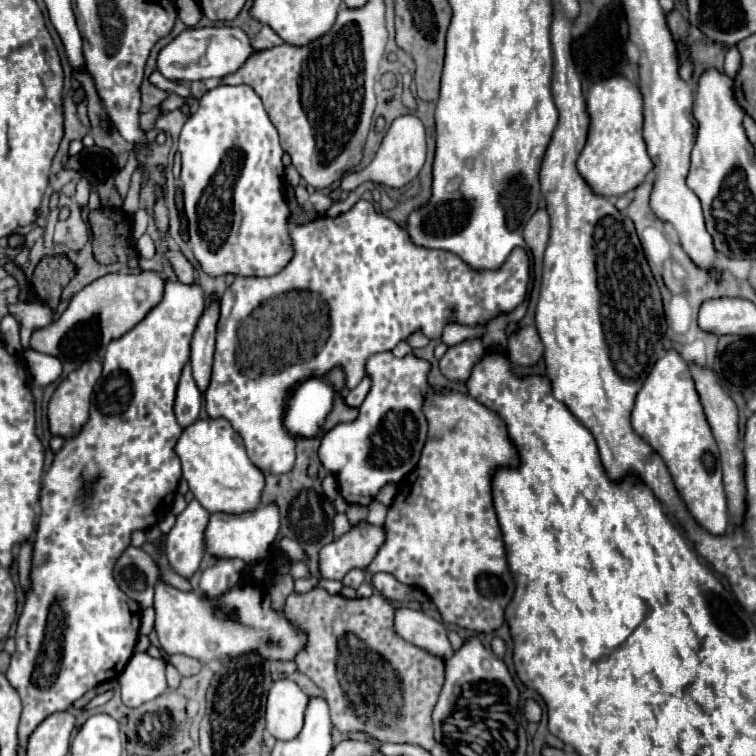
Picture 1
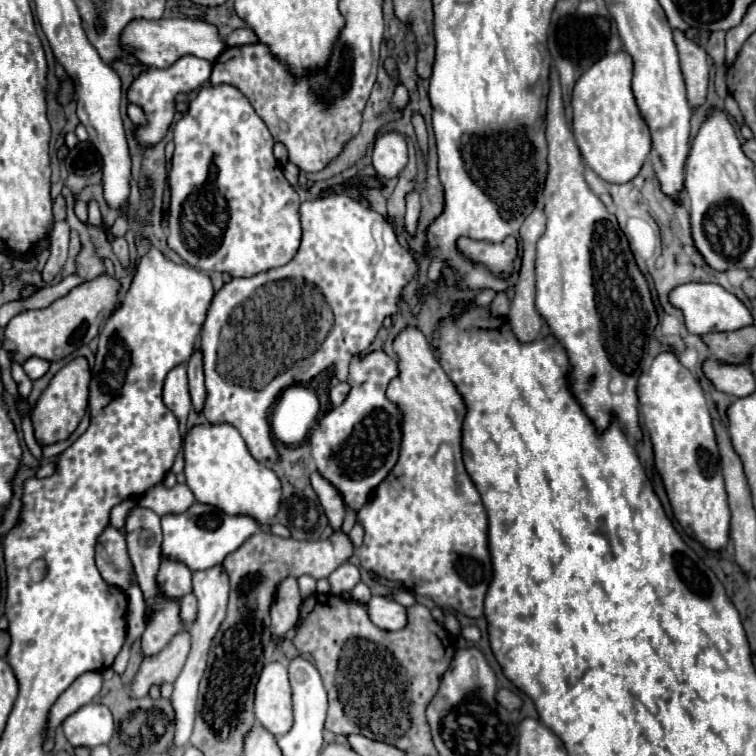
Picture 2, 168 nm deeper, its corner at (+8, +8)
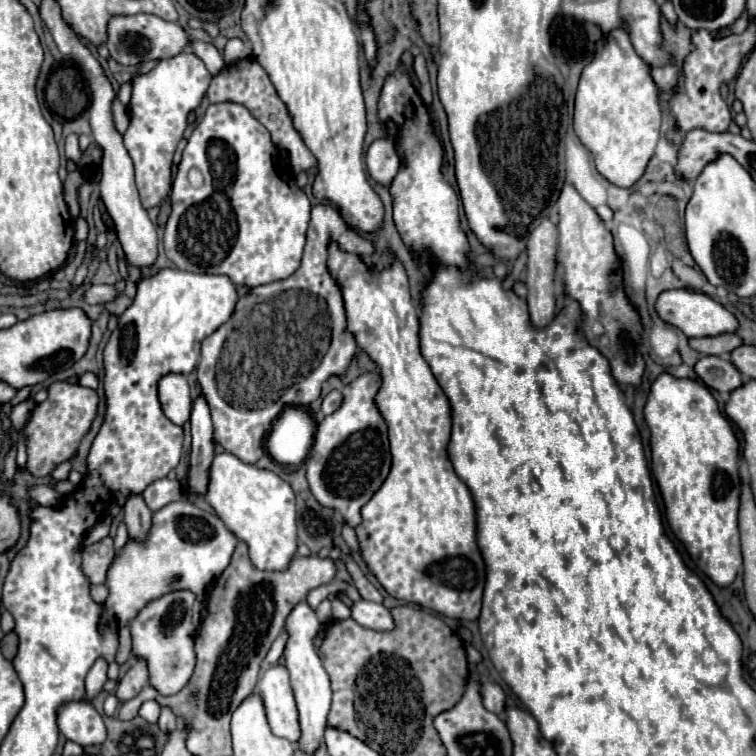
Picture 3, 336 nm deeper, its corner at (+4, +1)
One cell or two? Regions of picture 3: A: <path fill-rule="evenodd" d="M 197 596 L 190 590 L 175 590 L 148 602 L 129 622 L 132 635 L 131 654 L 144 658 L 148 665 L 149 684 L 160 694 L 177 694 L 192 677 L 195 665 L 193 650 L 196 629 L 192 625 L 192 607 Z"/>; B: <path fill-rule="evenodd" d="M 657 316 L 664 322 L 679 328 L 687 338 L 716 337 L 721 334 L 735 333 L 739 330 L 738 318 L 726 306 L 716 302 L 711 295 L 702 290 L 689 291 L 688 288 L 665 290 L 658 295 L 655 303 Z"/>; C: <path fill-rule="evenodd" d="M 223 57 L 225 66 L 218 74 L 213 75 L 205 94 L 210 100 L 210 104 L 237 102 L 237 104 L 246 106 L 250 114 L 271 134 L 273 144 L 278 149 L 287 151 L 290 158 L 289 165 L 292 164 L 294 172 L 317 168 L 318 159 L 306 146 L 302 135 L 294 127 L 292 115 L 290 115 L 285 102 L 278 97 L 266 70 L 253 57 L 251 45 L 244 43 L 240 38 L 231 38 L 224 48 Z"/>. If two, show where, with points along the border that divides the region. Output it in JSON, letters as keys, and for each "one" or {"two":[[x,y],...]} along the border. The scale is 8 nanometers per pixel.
{"A":"one","B":"one","C":{"two":[[252,57],[237,59],[225,65]]}}

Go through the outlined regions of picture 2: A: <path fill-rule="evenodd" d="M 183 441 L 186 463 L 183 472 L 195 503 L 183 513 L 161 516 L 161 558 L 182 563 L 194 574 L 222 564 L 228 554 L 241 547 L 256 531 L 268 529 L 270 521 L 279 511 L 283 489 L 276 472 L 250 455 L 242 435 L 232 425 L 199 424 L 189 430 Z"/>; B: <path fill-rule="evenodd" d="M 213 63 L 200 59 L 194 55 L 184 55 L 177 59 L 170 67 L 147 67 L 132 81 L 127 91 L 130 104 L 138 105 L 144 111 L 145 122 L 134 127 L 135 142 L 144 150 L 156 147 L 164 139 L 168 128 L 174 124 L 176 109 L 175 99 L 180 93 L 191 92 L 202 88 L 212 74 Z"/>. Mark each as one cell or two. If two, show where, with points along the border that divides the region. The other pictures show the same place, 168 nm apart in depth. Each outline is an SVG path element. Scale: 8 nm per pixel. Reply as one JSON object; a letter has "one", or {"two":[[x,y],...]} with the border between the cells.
{"A":{"two":[[195,502],[212,504],[231,515],[246,514],[251,516],[261,527]]},"B":"one"}

